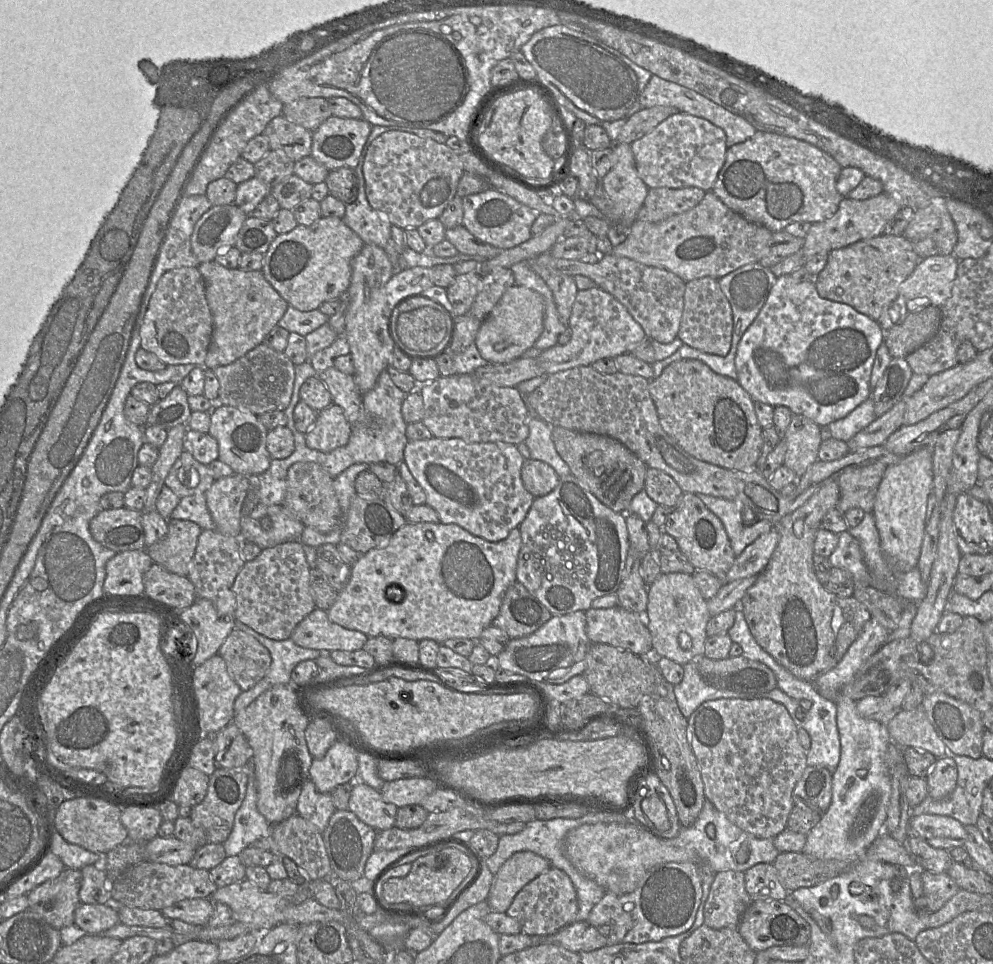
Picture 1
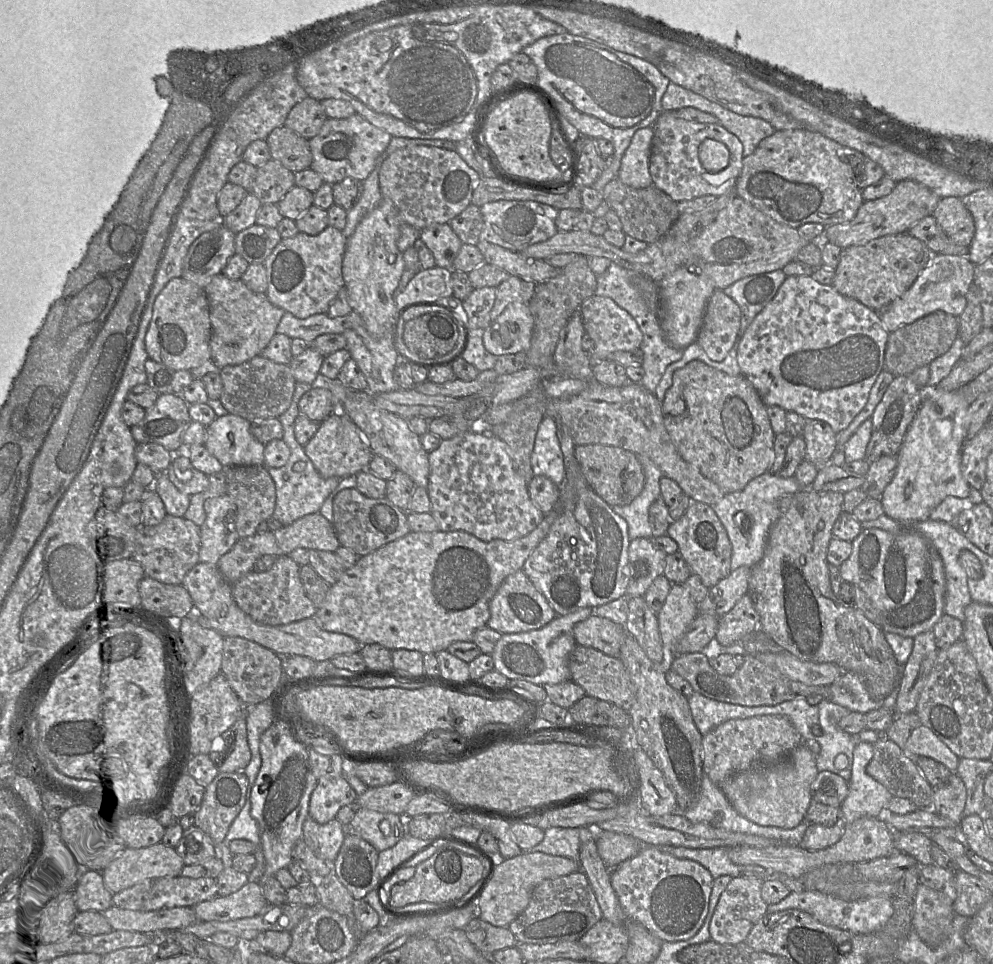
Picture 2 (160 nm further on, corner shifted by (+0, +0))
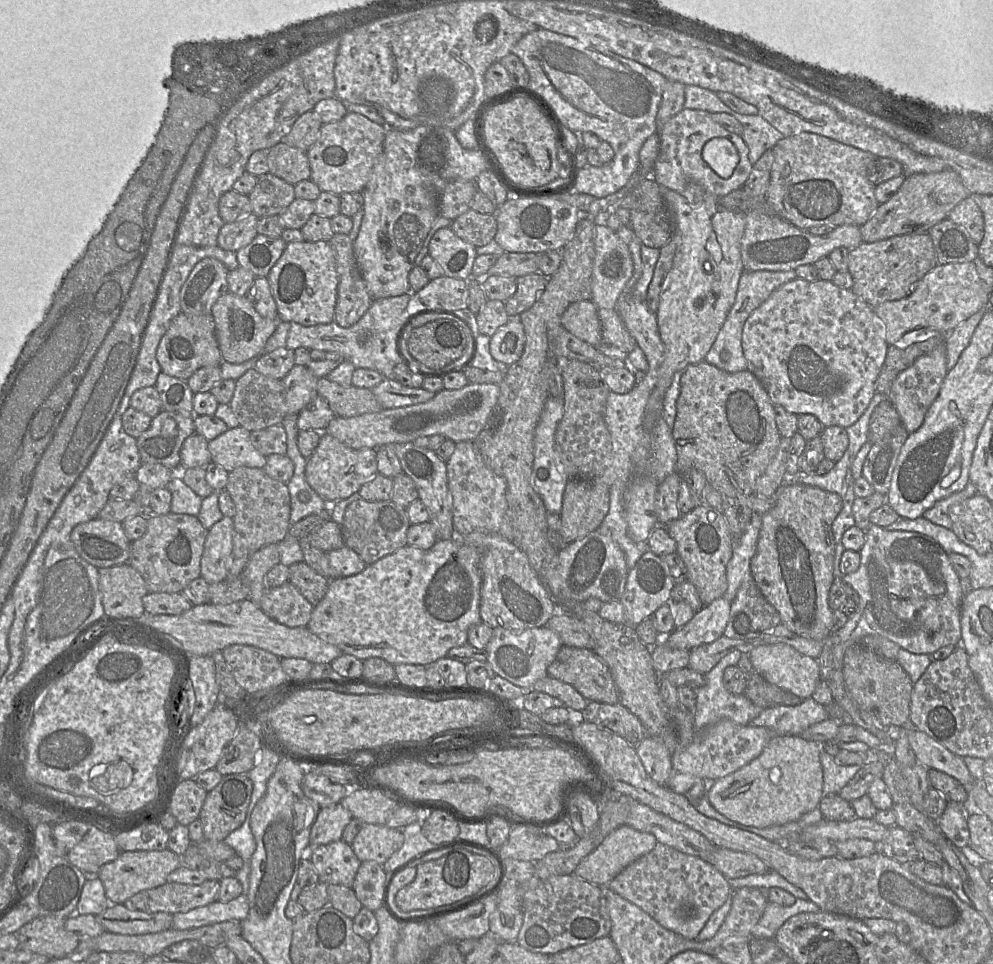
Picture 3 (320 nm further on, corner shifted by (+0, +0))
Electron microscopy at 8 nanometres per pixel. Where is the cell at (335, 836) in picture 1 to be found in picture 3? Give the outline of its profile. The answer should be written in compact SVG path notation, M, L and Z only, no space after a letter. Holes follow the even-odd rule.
M363 861L355 876L352 889L363 907L375 912L384 907L385 890L388 883L383 865L373 861Z

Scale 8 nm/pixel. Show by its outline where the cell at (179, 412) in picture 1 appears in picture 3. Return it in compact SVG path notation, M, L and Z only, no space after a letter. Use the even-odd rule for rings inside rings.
M162 410L150 427L137 438L142 463L158 463L169 469L180 463L183 442L195 432L194 414Z

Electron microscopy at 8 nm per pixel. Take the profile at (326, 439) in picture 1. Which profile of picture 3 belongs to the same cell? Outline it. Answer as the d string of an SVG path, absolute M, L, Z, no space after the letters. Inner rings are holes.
M323 432L318 446L307 459L306 481L329 504L347 499L359 492L361 486L378 473L376 455L376 449L355 450L345 446L330 434Z

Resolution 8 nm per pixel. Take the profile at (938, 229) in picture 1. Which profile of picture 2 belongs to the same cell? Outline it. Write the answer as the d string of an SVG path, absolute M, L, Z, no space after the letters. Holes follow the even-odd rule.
M961 198L940 199L932 216L944 233L957 245L969 246L975 233L975 225L970 211Z

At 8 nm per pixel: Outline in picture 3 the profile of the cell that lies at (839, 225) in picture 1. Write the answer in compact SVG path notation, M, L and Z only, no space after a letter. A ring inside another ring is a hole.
M952 170L908 175L899 190L860 226L862 241L872 243L904 234L928 232L932 226L947 219L950 211L969 196L960 176Z

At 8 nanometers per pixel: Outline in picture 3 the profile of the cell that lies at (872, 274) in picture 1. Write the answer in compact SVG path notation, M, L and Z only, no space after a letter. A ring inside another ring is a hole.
M928 232L904 234L872 243L862 242L856 248L849 250L848 272L854 281L851 291L872 308L886 301L907 297L917 283L938 265L933 241Z

